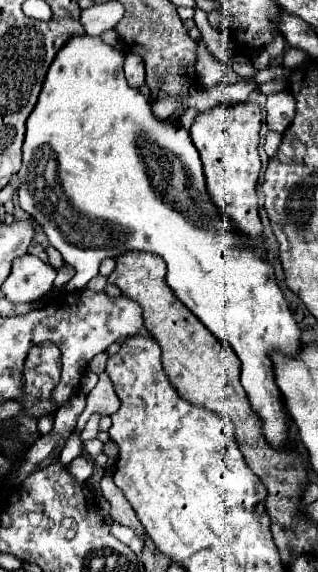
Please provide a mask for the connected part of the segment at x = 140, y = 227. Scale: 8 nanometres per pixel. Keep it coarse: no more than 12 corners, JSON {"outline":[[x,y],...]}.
{"outline":[[69,38],[29,114],[19,204],[79,292],[159,254],[241,360],[267,442],[301,330],[209,202],[125,52]]}

